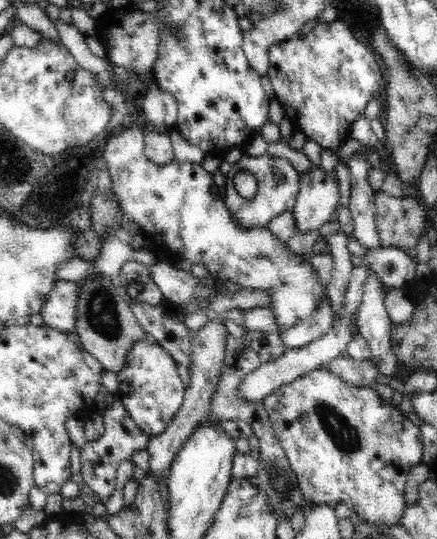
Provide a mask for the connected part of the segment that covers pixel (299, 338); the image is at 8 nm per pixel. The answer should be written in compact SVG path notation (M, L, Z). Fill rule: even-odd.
M327 292L320 296L320 302L316 304L316 310L296 320L292 326L284 326L280 329L280 336L287 350L302 348L314 340L324 336L333 322L333 312Z

